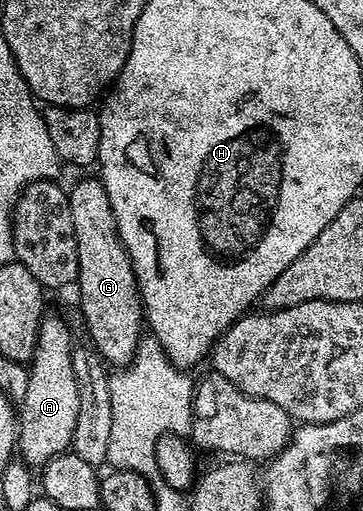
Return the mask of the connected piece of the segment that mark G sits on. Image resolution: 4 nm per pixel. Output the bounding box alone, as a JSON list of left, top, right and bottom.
[67,178,146,365]

